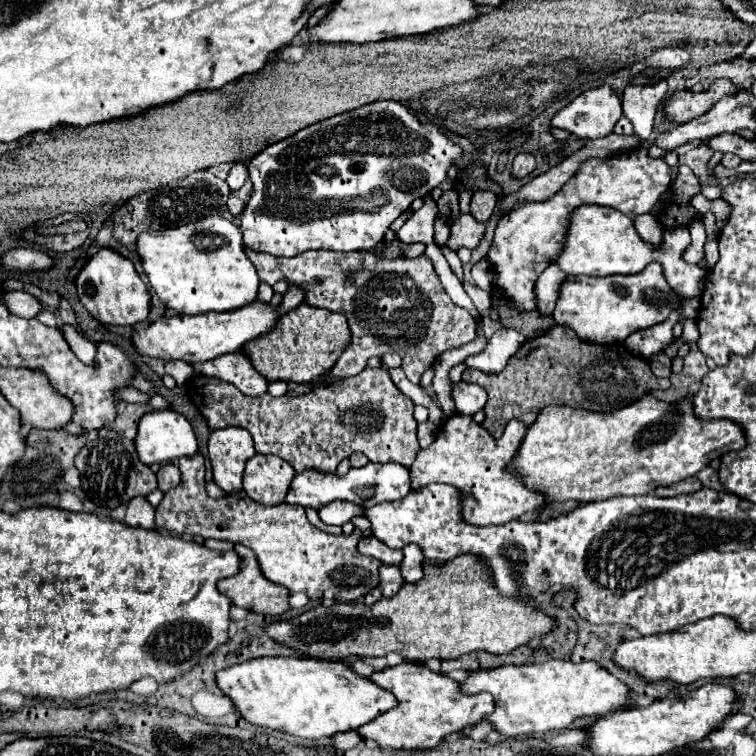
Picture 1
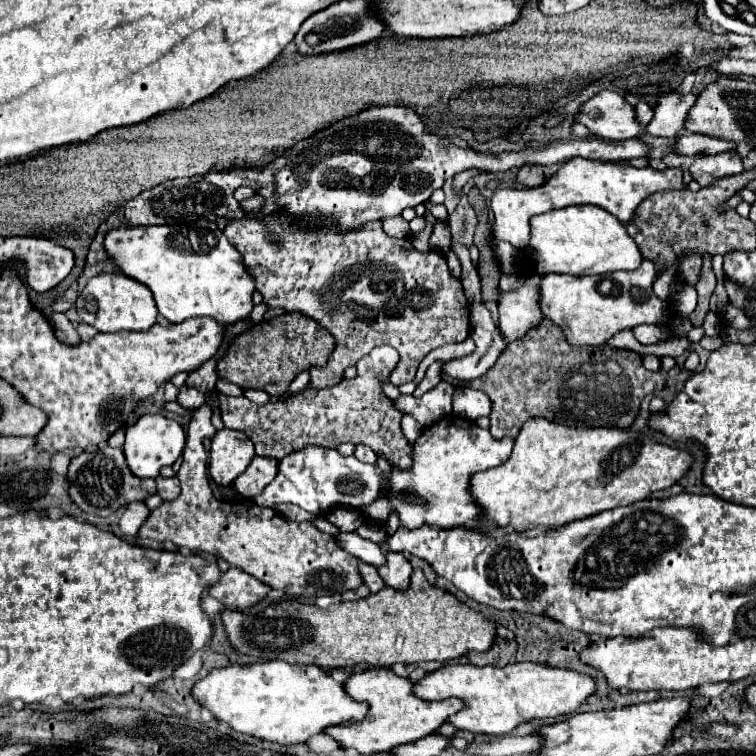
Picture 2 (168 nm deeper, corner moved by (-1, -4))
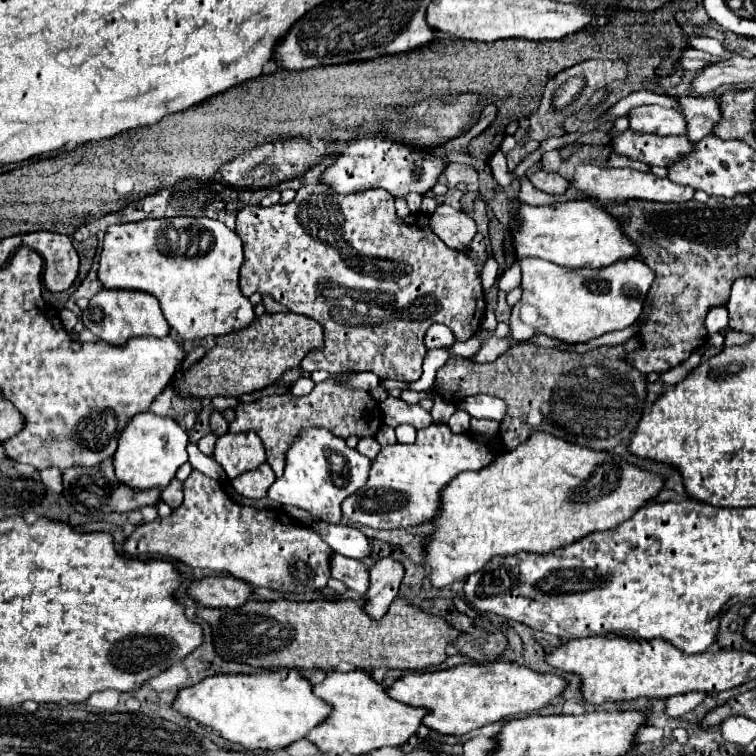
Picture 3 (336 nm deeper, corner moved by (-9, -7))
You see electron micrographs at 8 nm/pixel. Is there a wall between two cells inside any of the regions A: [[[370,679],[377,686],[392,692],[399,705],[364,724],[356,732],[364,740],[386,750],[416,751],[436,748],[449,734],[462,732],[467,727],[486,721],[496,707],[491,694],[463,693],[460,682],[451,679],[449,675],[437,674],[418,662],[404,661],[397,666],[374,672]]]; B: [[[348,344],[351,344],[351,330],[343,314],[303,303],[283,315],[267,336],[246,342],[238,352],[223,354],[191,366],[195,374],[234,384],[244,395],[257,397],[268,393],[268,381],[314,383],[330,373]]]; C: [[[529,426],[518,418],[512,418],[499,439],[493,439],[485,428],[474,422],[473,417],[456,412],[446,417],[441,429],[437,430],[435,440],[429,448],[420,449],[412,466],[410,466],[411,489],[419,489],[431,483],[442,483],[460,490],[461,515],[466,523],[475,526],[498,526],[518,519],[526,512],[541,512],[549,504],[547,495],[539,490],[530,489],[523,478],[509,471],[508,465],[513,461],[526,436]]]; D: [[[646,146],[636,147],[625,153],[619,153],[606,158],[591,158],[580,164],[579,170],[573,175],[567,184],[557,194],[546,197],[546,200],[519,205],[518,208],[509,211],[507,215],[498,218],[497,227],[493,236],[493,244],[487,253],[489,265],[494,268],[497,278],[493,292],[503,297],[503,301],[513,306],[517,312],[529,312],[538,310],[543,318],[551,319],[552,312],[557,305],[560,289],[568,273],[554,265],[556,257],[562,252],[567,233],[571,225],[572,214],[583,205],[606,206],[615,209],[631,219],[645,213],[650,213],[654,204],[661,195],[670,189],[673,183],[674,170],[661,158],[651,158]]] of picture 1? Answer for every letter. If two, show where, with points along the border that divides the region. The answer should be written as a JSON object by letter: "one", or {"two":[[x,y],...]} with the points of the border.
{"A":"one","B":{"two":[[241,351],[253,366],[267,381]]},"C":"one","D":{"two":[[553,265],[550,264],[535,280],[534,292],[538,309]]}}

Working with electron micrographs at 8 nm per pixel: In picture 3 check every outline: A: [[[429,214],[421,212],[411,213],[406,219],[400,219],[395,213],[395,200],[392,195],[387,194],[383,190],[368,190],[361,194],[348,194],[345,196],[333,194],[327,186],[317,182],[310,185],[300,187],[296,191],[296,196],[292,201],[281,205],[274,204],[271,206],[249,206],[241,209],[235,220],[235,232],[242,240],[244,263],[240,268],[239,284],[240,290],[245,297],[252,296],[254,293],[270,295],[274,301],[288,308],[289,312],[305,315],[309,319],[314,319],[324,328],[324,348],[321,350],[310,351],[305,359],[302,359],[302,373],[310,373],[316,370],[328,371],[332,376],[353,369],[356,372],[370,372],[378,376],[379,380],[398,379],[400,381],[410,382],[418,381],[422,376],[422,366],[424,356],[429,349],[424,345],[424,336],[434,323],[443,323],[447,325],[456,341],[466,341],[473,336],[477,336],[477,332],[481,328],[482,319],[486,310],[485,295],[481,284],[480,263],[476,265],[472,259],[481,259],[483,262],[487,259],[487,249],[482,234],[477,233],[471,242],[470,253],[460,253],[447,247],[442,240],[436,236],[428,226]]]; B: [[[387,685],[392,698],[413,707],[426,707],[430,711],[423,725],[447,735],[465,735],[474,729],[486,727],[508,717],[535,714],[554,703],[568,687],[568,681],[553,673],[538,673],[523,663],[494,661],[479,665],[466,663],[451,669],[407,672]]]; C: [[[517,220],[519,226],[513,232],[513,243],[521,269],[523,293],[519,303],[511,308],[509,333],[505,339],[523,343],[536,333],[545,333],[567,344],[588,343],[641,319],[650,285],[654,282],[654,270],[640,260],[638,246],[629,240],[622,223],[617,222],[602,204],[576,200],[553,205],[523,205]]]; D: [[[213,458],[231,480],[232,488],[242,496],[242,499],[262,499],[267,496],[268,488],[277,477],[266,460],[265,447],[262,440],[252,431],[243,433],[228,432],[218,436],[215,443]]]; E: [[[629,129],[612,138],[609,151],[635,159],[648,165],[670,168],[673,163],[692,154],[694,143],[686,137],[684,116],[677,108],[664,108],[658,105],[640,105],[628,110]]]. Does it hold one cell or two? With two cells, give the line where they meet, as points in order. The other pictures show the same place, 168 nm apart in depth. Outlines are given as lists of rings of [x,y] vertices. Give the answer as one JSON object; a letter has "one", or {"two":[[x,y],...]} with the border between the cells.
{"A":"one","B":"one","C":{"two":[[518,259],[523,256],[536,256],[572,269],[595,269],[629,258],[639,259]]},"D":{"two":[[266,462],[262,462],[255,469],[247,470],[231,480]]},"E":{"two":[[628,130],[634,133],[684,135]]}}

